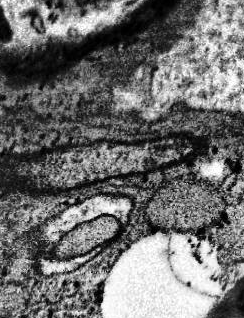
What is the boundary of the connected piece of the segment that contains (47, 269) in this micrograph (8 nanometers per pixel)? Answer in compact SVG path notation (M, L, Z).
M97 247L97 249L93 249L93 251L89 251L81 257L71 257L71 259L51 259L51 257L43 259L43 257L39 257L37 259L37 271L43 277L51 277L51 275L57 275L57 273L69 273L69 271L75 271L77 267L81 267L83 263L87 263L89 259L93 259L99 251L101 249Z

